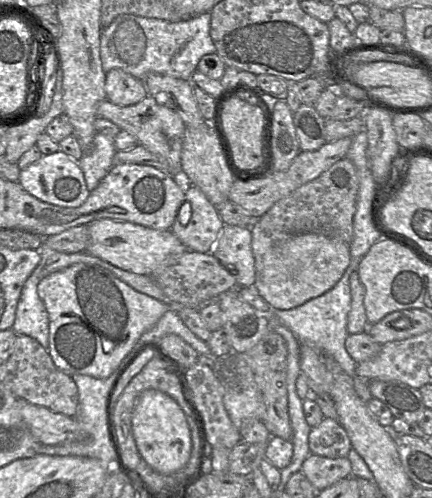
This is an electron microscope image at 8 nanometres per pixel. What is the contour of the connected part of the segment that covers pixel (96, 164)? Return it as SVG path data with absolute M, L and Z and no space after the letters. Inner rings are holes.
M97 117L94 121L95 136L90 151L79 160L87 189L94 190L113 166L117 152L114 141L121 129L113 122Z

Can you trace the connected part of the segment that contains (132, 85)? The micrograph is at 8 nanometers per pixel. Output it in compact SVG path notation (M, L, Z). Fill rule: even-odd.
M111 69L105 74L105 92L106 99L118 106L134 105L148 96L143 81L121 69Z

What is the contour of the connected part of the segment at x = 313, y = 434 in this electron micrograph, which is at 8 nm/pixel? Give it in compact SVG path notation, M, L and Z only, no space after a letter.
M324 417L320 424L311 427L308 443L311 454L327 458L347 457L352 448L343 426L329 417Z

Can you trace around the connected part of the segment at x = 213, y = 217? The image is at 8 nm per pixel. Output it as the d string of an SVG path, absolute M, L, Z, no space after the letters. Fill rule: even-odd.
M189 184L185 186L185 202L191 205L191 220L187 225L182 225L175 217L171 231L187 249L200 253L212 253L212 249L225 225L218 214L216 206L198 187Z

